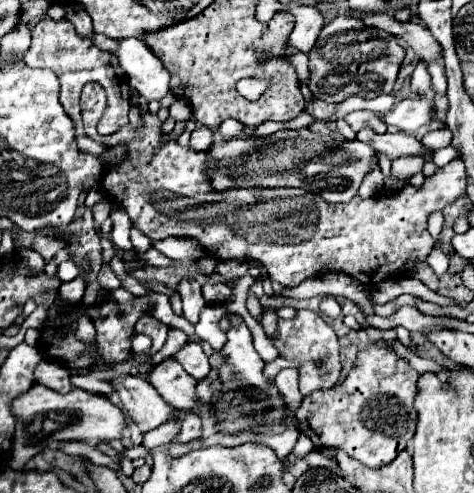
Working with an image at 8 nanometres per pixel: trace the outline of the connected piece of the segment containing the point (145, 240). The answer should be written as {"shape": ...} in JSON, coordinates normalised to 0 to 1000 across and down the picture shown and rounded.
{"shape":[[[287,462],[276,465],[274,487],[289,511],[308,511],[321,499],[321,489]]]}

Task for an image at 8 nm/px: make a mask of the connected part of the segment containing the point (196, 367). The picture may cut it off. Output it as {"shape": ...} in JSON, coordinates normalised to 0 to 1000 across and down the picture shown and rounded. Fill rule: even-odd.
{"shape":[[[392,694],[371,718],[367,718],[371,734],[384,734],[384,746],[405,759],[414,771],[426,771],[439,763],[443,755],[443,738],[435,714],[426,710],[426,702],[414,694]]]}

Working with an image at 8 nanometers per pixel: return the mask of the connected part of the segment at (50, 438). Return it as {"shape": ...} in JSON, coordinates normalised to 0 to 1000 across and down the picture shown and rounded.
{"shape":[[[72,779],[59,795],[30,807],[21,836],[34,848],[34,876],[25,892],[25,953],[46,953],[51,941],[84,921],[97,901],[131,892],[215,897],[253,888],[266,868],[262,836],[236,819],[224,803],[203,803],[169,787],[152,787],[143,799],[122,799],[89,779]]]}

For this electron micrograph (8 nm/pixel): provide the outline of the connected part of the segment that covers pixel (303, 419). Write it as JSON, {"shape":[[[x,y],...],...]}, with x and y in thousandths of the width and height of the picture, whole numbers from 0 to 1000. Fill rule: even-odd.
{"shape":[[[819,669],[806,677],[814,702],[781,702],[755,714],[747,746],[713,787],[662,795],[637,811],[624,832],[629,872],[641,876],[662,905],[730,913],[734,925],[781,949],[814,945],[861,905],[878,880],[882,840],[873,832],[873,803],[886,759],[831,714],[827,698],[835,690],[835,669]]]}

